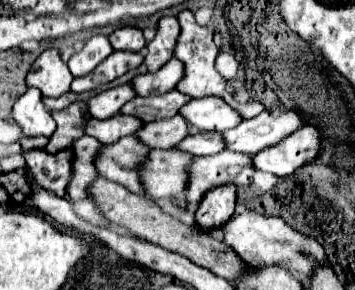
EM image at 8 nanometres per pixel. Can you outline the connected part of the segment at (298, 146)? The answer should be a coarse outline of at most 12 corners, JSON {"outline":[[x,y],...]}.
{"outline":[[303,126],[253,156],[253,168],[291,176],[317,158],[321,130]]}

